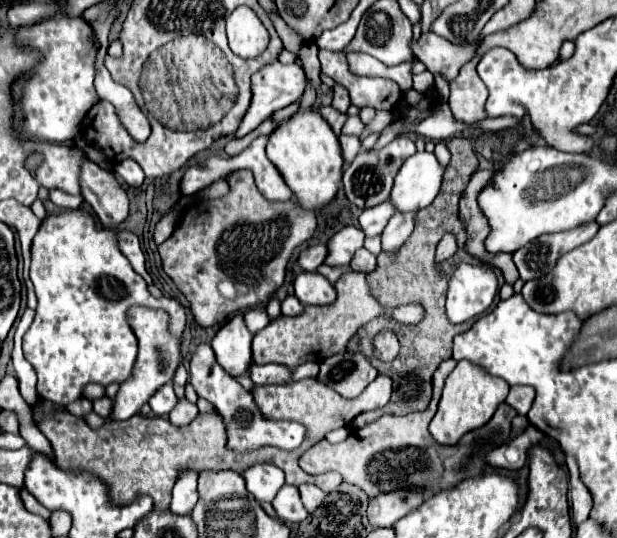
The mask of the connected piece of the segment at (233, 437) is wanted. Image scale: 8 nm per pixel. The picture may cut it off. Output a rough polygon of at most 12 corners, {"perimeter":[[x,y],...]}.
{"perimeter":[[208,343],[190,359],[196,393],[224,417],[228,447],[296,449],[306,429],[264,419]]}

